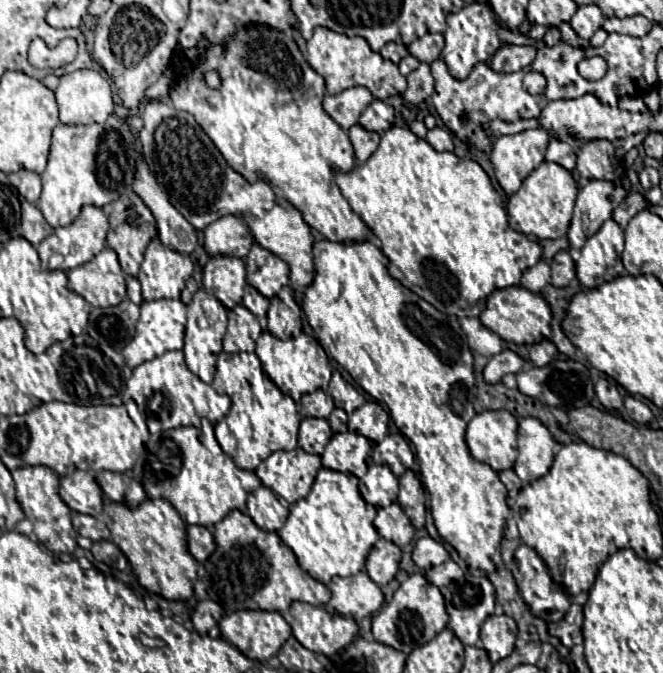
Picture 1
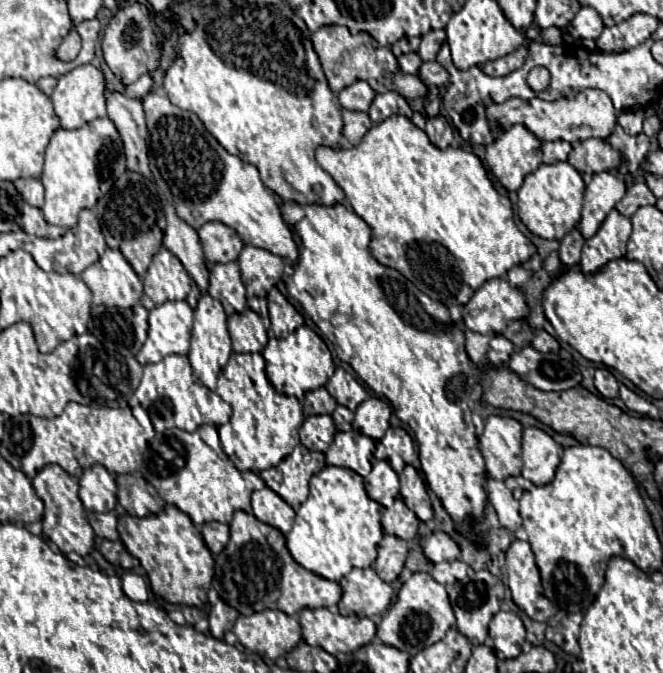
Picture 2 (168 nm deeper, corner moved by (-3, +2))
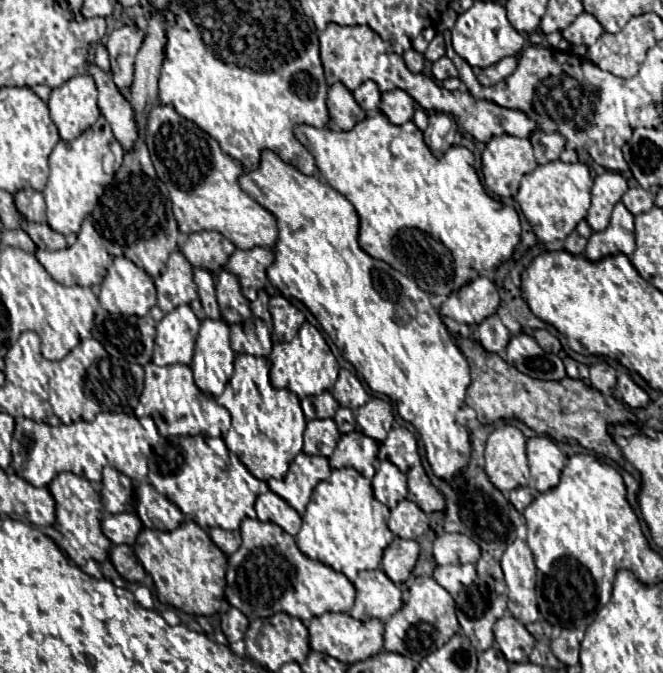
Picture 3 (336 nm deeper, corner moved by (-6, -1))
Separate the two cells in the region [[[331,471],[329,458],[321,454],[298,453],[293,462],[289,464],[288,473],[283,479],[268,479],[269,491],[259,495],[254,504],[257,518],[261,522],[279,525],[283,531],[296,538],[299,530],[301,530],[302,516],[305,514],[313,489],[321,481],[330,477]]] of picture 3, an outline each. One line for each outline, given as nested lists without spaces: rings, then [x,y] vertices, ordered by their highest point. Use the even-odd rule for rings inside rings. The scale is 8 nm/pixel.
[[[298,453],[289,464],[288,473],[283,479],[268,479],[269,490],[279,495],[300,516],[305,514],[313,489],[330,477],[332,467],[329,458],[317,454]]]
[[[271,490],[259,495],[256,500],[254,506],[259,521],[275,523],[296,538],[301,530],[302,516],[287,501]]]

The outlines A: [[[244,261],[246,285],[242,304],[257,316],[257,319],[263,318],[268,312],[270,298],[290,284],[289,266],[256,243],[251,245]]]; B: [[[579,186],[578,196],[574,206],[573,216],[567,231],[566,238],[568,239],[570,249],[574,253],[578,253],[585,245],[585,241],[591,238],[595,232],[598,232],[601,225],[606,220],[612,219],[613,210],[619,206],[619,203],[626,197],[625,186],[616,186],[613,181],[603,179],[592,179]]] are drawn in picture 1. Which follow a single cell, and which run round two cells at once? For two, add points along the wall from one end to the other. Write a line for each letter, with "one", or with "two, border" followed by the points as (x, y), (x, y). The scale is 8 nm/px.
A: two, border (246, 283), (248, 282), (269, 299)
B: one

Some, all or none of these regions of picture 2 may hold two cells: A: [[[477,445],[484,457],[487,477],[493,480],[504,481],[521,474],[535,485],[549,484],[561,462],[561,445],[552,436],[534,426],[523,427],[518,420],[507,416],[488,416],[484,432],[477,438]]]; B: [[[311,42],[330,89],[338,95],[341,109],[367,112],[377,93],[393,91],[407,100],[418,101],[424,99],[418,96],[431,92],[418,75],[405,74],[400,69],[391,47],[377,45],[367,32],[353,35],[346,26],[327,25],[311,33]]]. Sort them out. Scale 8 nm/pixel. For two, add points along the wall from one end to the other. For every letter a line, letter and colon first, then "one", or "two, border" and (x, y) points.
A: two, border (523, 427), (521, 437), (521, 473)
B: two, border (337, 93), (359, 79), (363, 79), (376, 93)

